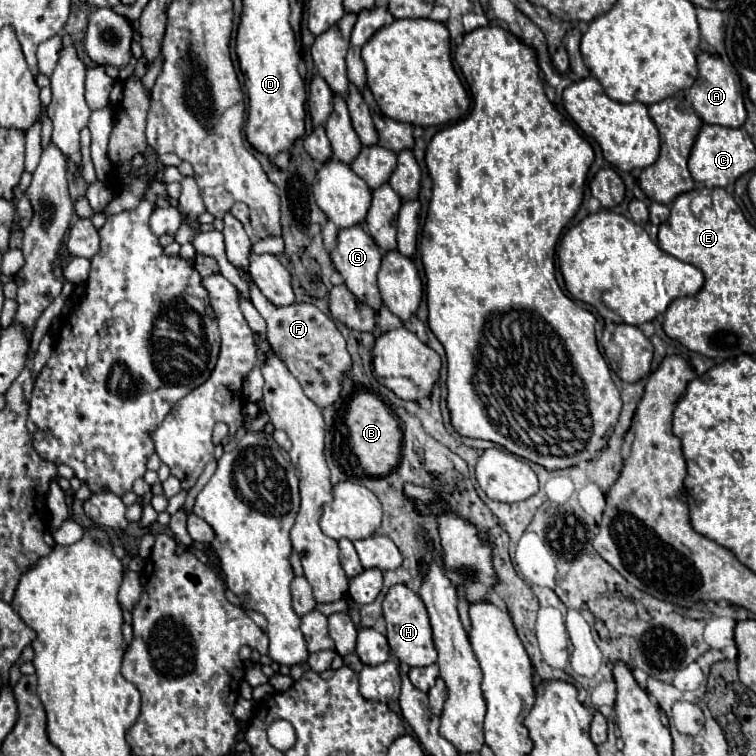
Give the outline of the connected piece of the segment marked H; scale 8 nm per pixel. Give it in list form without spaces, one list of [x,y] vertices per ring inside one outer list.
[[[393,585],[389,587],[382,602],[383,616],[386,622],[386,637],[393,655],[399,663],[407,667],[427,667],[437,661],[437,651],[431,639],[431,625],[427,617],[427,609],[421,597],[411,591],[407,585]]]

